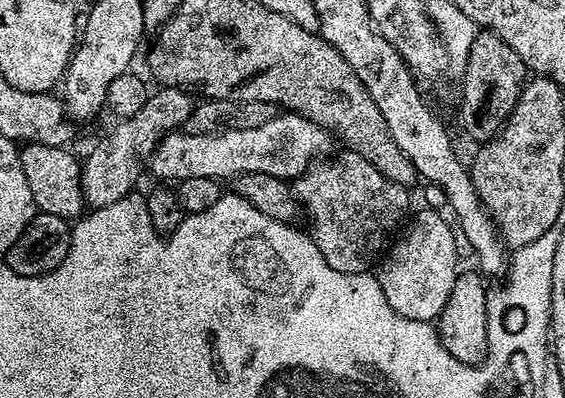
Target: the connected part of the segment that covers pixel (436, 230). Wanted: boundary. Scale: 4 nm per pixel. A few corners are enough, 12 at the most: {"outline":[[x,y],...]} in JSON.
{"outline":[[435,212],[377,268],[385,302],[435,322],[461,268],[456,229]]}

